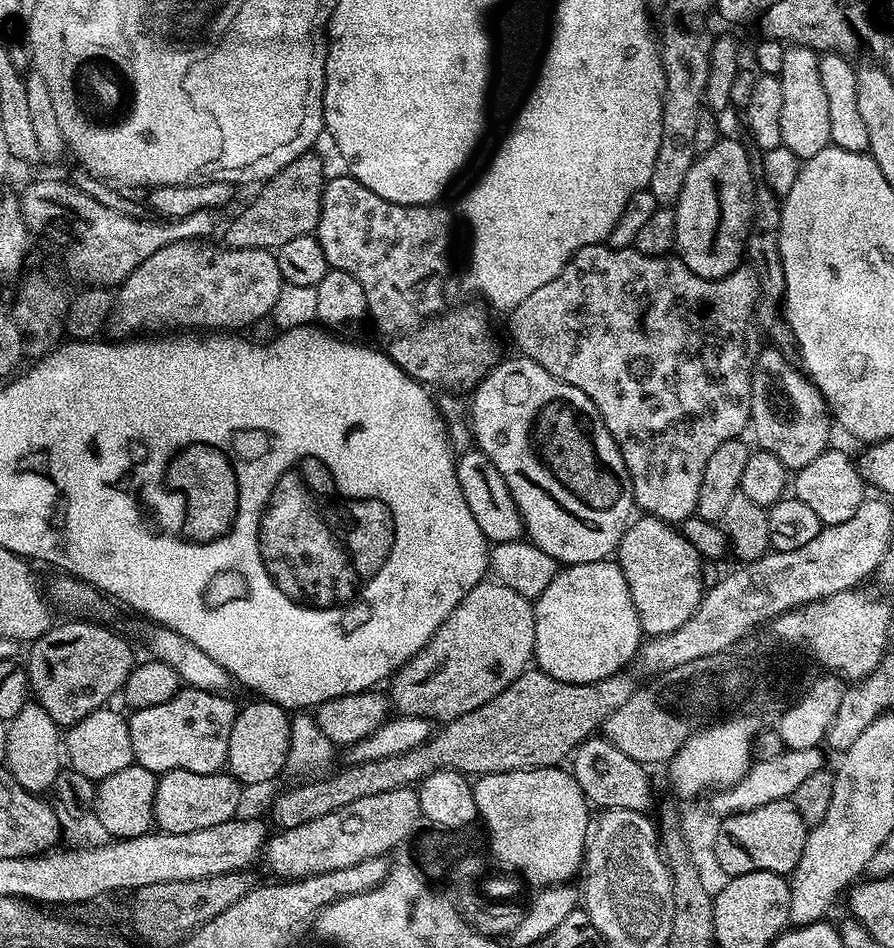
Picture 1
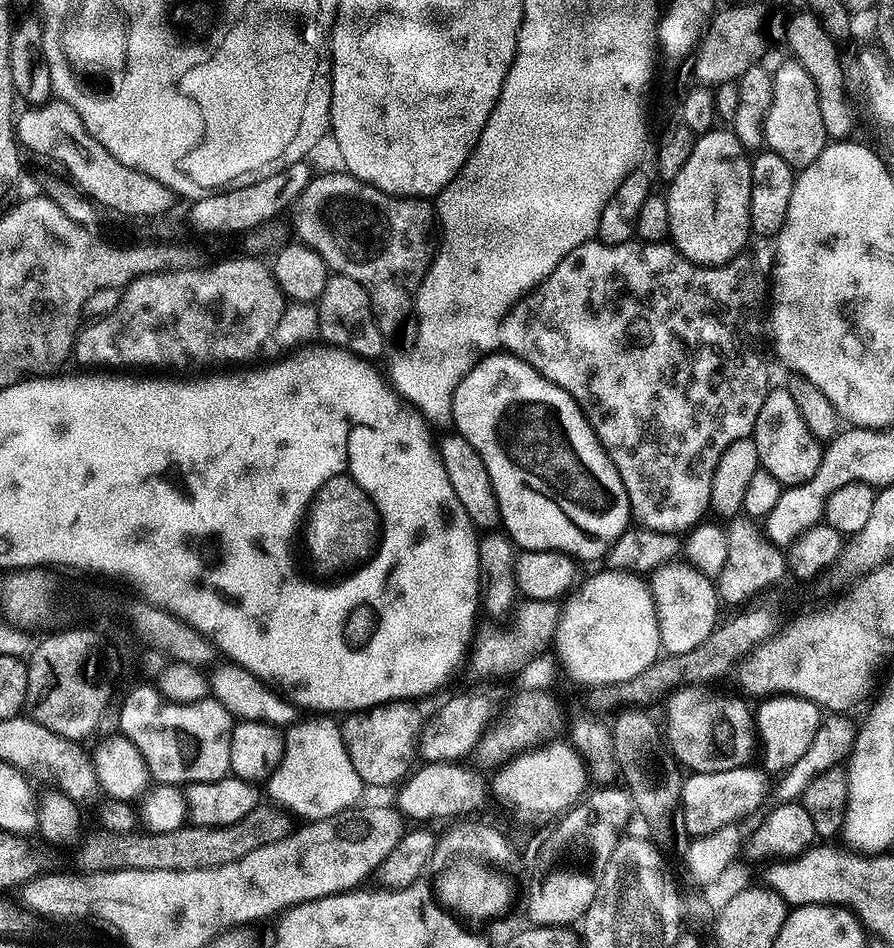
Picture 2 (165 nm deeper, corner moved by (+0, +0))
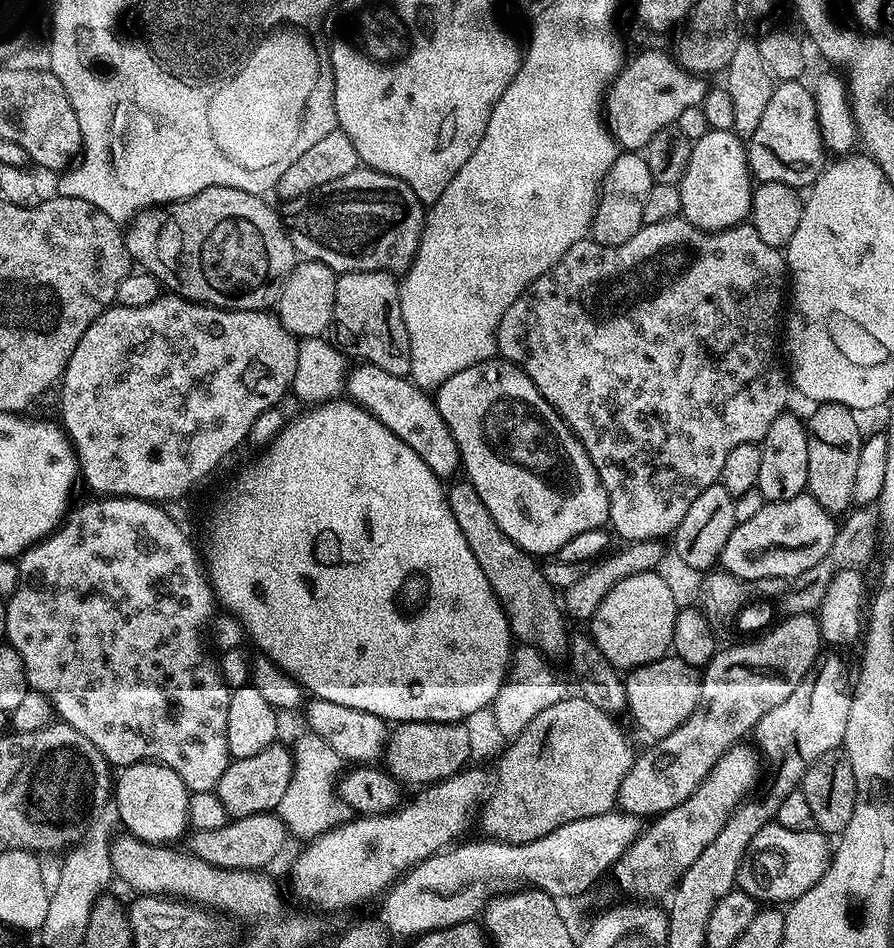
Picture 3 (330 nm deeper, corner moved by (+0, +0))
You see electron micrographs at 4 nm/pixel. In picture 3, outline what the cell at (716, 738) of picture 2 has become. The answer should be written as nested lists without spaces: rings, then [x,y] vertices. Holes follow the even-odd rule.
[[[674,654],[663,656],[661,660],[655,660],[649,664],[639,664],[624,676],[624,689],[626,690],[627,715],[632,715],[632,720],[645,732],[652,736],[653,741],[658,741],[663,736],[669,736],[686,718],[690,718],[692,711],[698,706],[698,668],[697,665],[682,662]]]

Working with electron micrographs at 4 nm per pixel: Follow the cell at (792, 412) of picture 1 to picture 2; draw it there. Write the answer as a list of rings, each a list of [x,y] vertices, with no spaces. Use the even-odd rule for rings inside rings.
[[[773,387],[769,391],[766,402],[762,402],[762,410],[758,410],[758,422],[754,422],[750,439],[758,446],[760,467],[765,468],[781,486],[793,488],[814,478],[820,465],[822,444],[802,420],[787,387]]]

